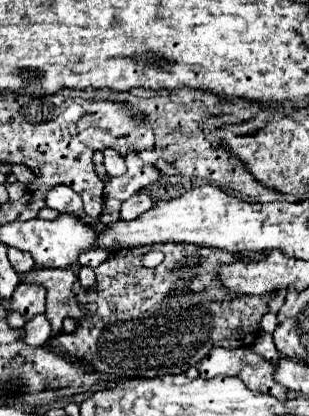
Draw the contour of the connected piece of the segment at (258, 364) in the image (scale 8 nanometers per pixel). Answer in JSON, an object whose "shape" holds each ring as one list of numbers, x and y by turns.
{"shape":[[213,349,213,353,209,353,209,357,205,357,205,361,199,363,199,373,201,377,217,377,217,375,231,375,231,377,239,377,251,383,249,389,265,389,271,391,275,399,285,399,287,397,287,389,283,385,275,385,275,381,263,381,263,379,273,379,275,367,263,359,261,355,257,355,253,349]]}

